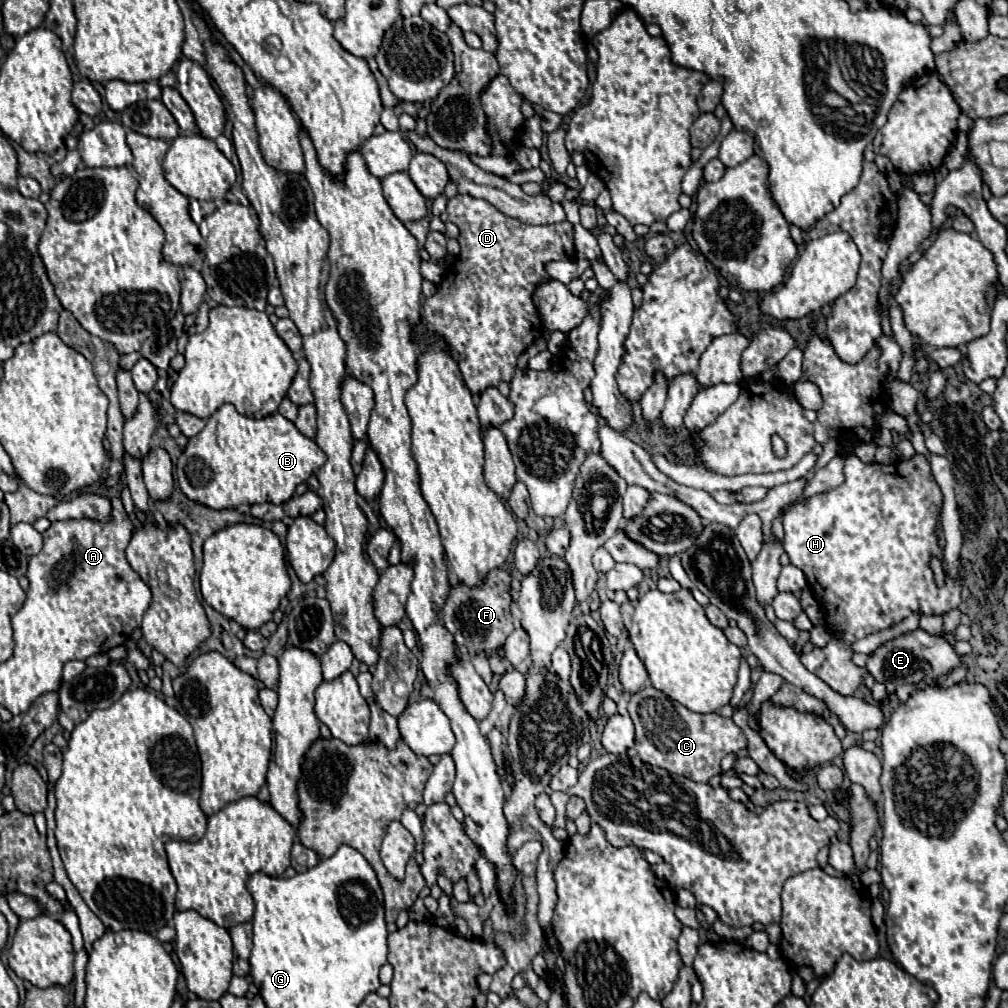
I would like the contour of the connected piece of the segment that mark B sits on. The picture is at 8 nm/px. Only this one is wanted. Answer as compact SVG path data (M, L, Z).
M224 404L208 418L204 430L190 438L188 446L184 448L182 456L176 462L176 474L180 490L190 500L204 504L212 510L224 510L224 508L236 508L240 504L264 504L264 502L284 504L286 500L292 498L296 486L306 482L324 462L326 456L316 446L316 442L302 436L298 428L290 420L284 420L284 416L280 416L278 412L254 420L238 414L232 404Z

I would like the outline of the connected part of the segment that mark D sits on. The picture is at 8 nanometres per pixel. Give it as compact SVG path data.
M454 196L448 200L448 206L442 214L442 220L454 222L460 228L458 244L460 254L450 270L450 278L444 276L434 296L426 298L422 304L422 318L426 330L430 334L440 336L448 344L450 356L458 362L460 376L472 394L482 394L490 386L498 386L500 382L512 382L516 372L516 360L520 354L532 346L536 338L542 336L542 324L534 306L534 292L540 284L548 282L550 276L546 272L546 264L554 260L574 260L574 226L564 220L560 224L544 224L530 226L518 218L510 218L494 208L486 200L478 200L472 196Z

